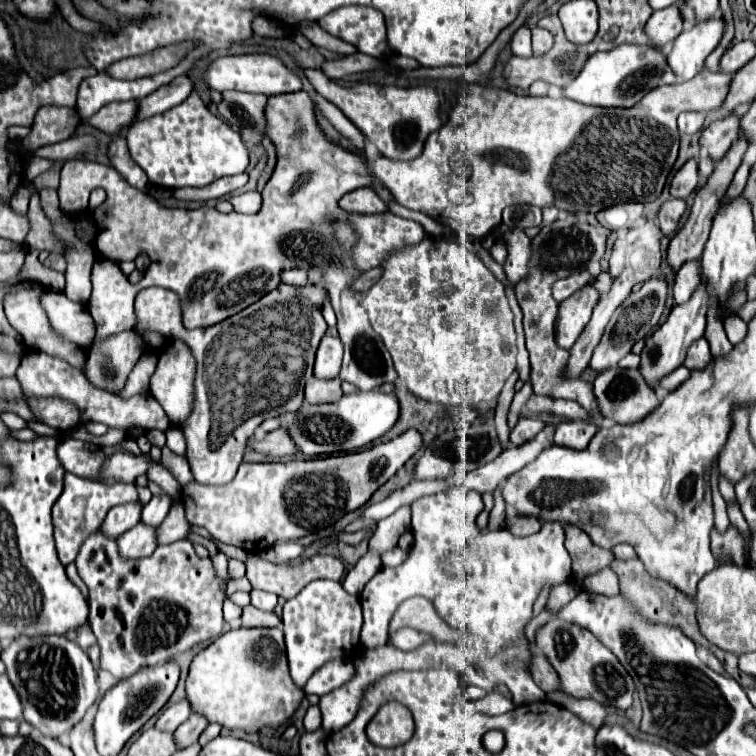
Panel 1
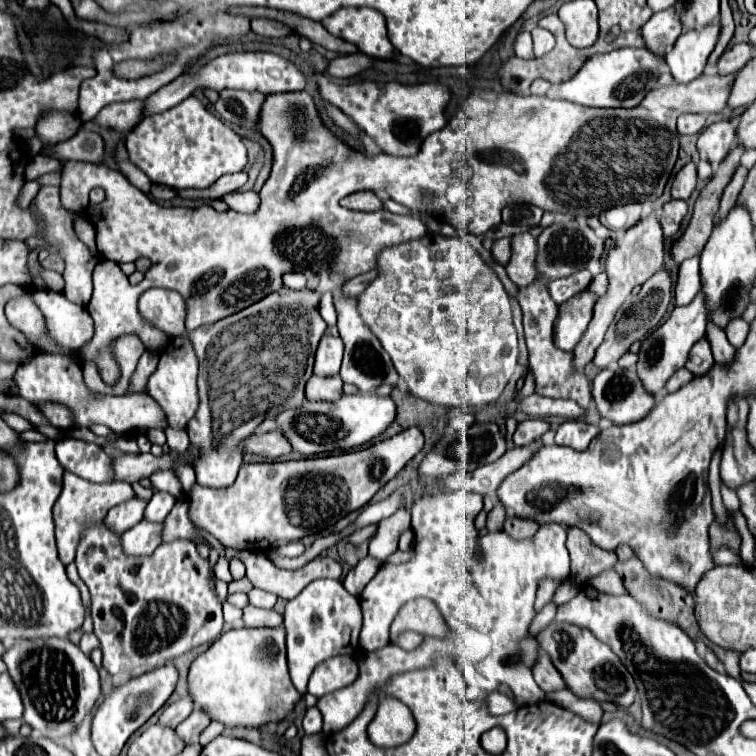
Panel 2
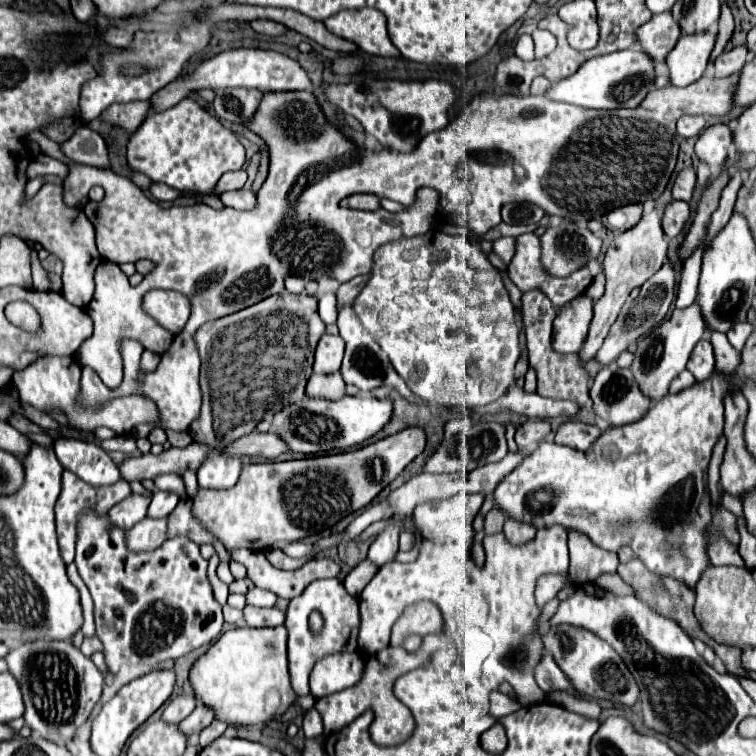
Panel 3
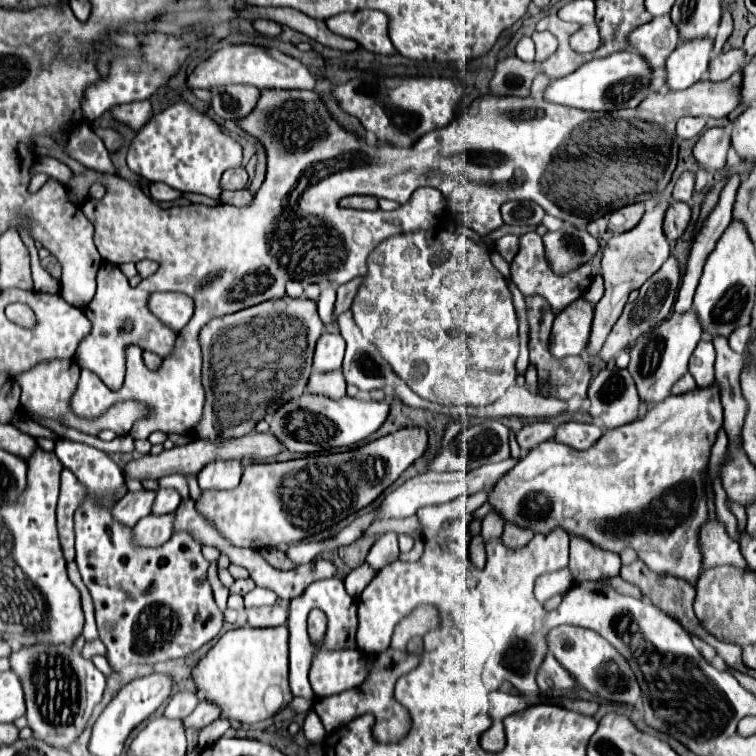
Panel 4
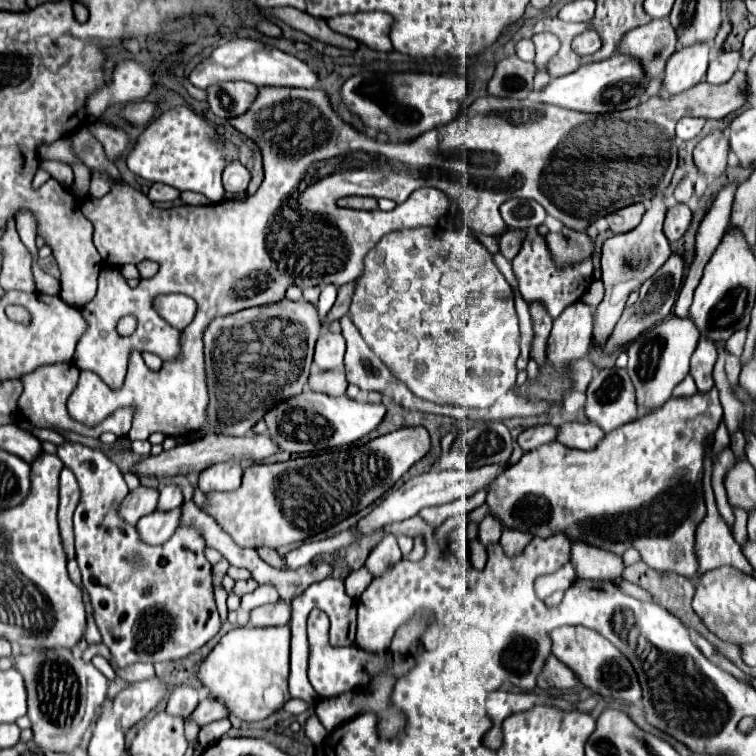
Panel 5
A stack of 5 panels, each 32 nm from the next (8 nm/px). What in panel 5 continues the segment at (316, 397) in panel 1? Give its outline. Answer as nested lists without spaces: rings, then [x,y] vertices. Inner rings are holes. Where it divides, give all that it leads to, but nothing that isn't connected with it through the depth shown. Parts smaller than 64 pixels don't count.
[[[332,370],[332,372],[314,372],[308,382],[310,390],[328,394],[328,396],[344,396],[346,394],[346,376],[344,370]]]

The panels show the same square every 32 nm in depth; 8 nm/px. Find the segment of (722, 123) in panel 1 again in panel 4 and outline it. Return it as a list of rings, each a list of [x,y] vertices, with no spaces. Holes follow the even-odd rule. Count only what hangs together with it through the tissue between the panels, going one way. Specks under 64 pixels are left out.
[[[708,128],[706,132],[702,132],[700,140],[696,142],[694,156],[700,166],[714,172],[726,166],[728,148],[730,148],[728,128]]]

